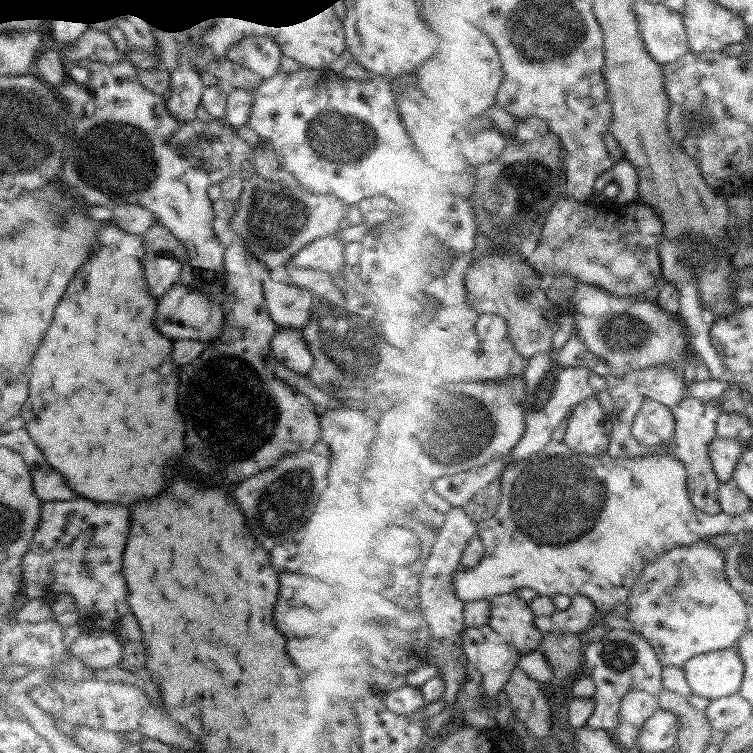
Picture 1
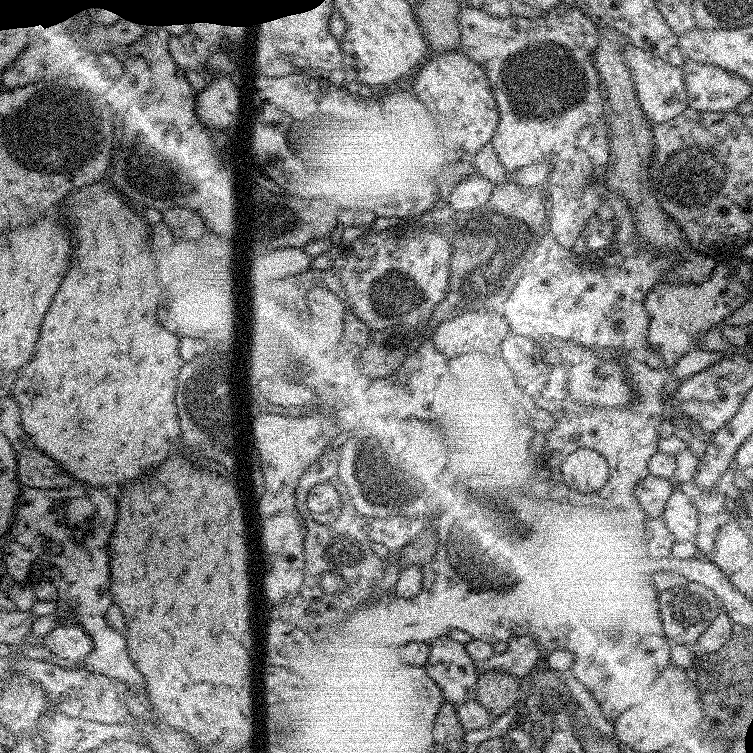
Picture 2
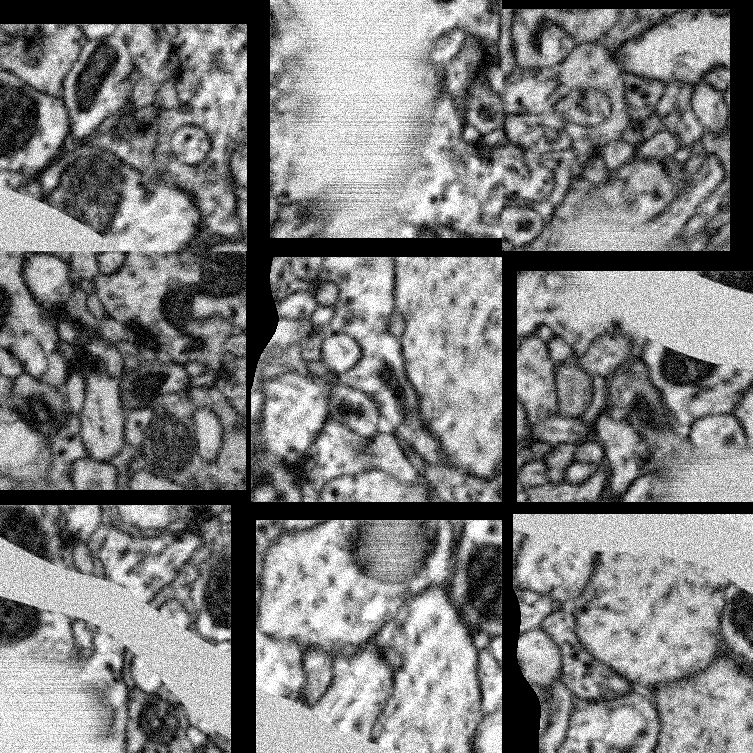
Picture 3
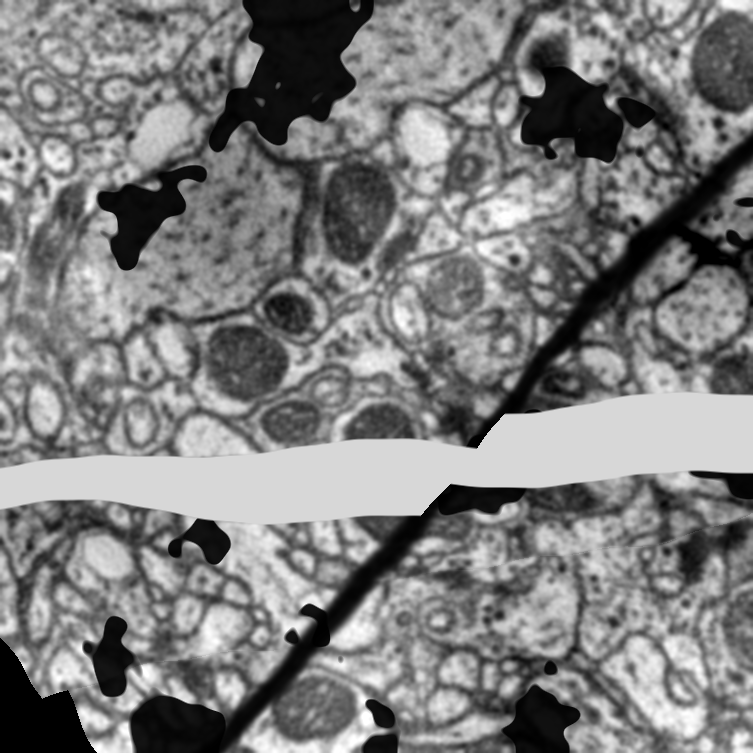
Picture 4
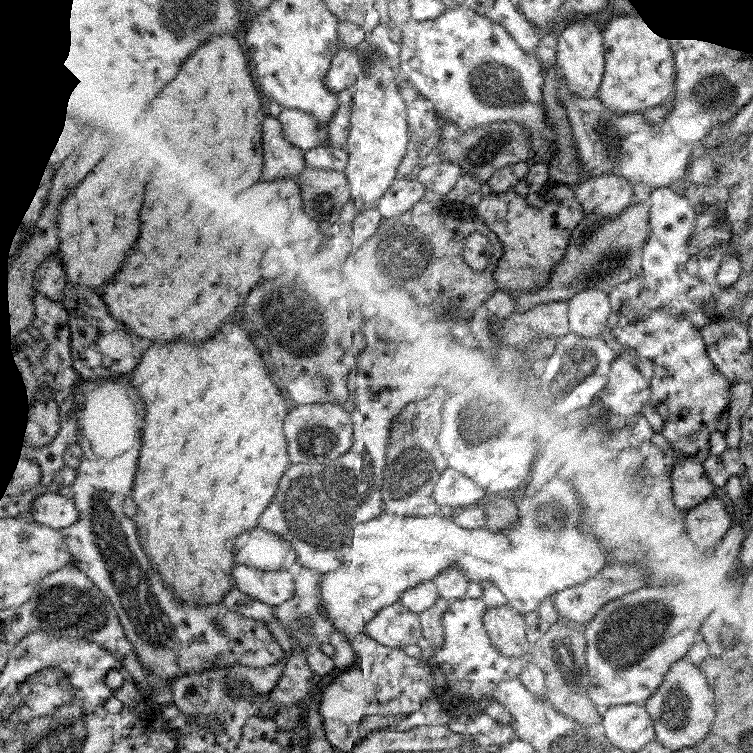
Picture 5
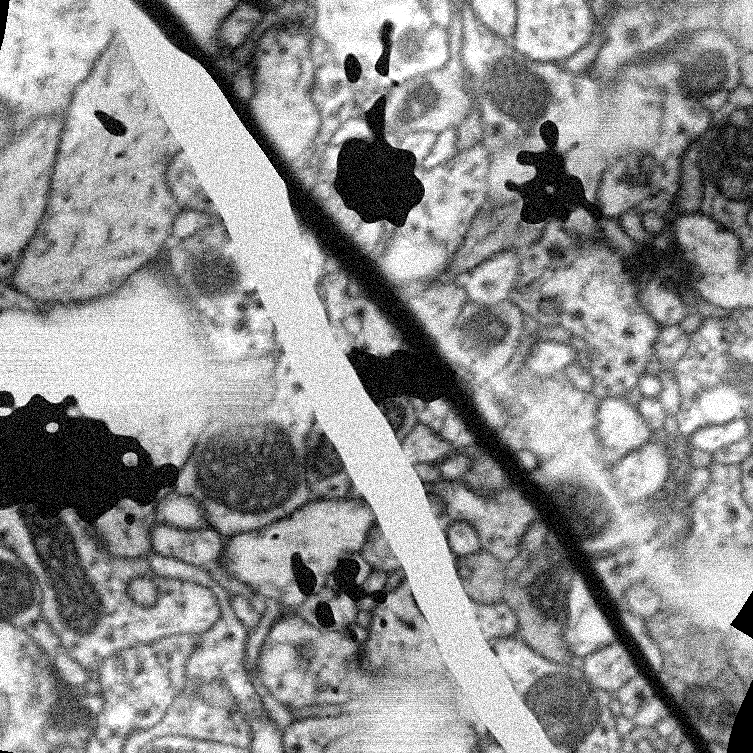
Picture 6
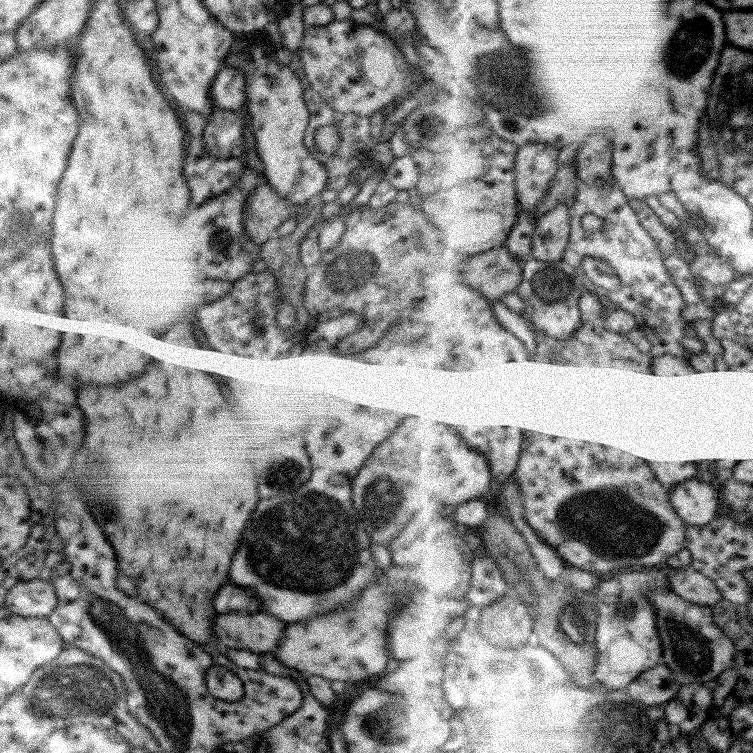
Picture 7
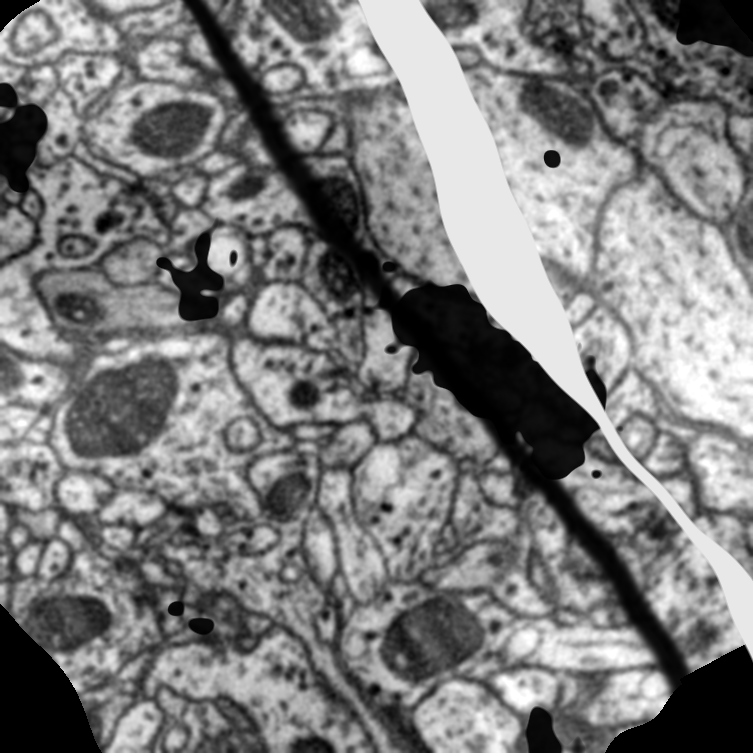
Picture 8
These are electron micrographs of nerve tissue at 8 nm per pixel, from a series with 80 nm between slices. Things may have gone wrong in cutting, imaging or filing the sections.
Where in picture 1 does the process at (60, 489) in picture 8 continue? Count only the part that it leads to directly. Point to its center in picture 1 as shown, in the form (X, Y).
(750, 474)

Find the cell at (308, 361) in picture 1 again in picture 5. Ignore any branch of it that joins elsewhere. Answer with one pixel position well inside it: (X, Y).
(363, 228)

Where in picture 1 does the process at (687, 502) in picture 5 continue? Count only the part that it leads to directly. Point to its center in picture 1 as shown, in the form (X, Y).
(726, 453)

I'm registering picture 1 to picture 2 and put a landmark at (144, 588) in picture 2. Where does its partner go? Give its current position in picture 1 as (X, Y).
(161, 595)

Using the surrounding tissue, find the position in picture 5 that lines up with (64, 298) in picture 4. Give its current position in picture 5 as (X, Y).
(175, 606)

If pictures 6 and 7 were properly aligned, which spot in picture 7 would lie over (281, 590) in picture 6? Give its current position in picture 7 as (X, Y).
(354, 669)

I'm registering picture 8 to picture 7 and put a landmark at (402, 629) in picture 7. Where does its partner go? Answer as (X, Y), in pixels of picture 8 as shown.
(238, 196)

